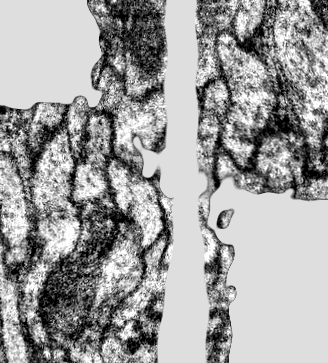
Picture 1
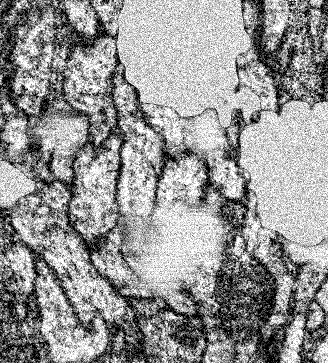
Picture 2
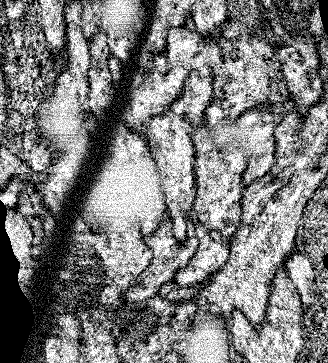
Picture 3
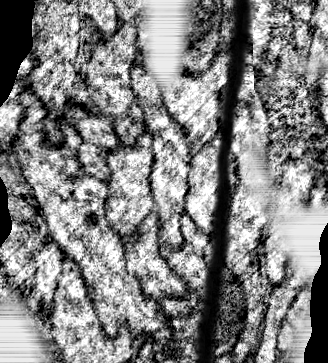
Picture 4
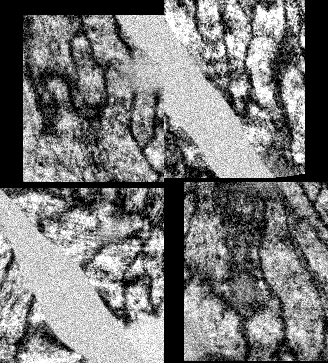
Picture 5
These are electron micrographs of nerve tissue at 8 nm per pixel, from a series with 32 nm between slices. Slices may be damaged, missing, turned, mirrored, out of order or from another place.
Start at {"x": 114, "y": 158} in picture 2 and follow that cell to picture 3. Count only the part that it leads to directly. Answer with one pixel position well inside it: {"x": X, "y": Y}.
{"x": 218, "y": 208}

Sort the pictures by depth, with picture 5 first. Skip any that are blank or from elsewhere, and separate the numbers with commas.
5, 1, 4, 2, 3

